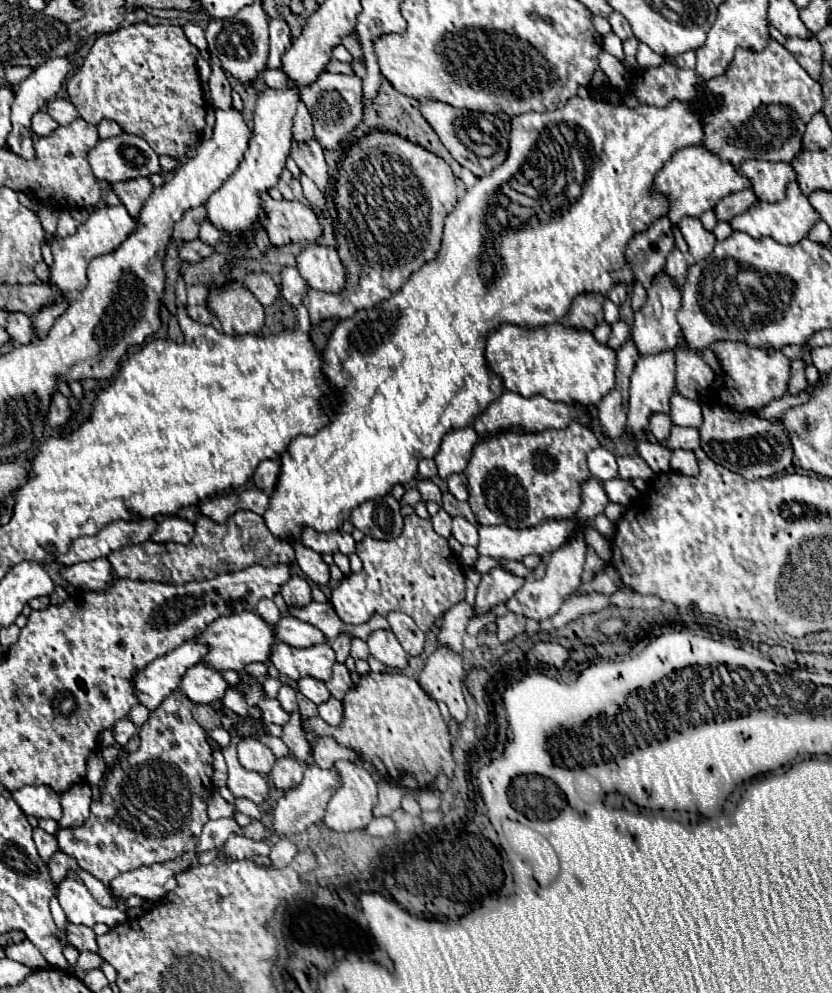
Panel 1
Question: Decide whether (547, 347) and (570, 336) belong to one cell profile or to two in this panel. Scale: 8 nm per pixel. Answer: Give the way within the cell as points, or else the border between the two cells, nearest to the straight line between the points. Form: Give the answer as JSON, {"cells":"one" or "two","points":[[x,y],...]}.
{"cells":"one","points":[[569,336]]}

